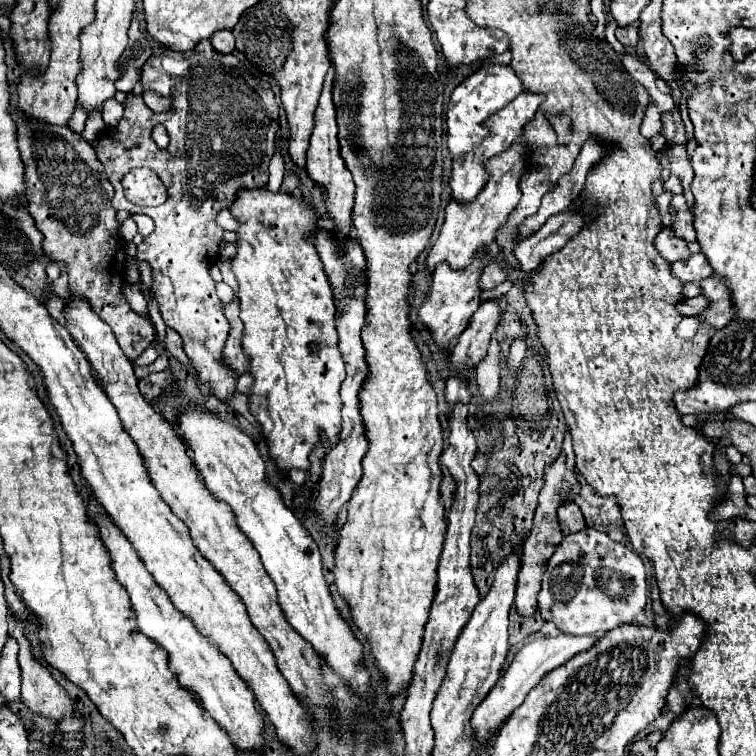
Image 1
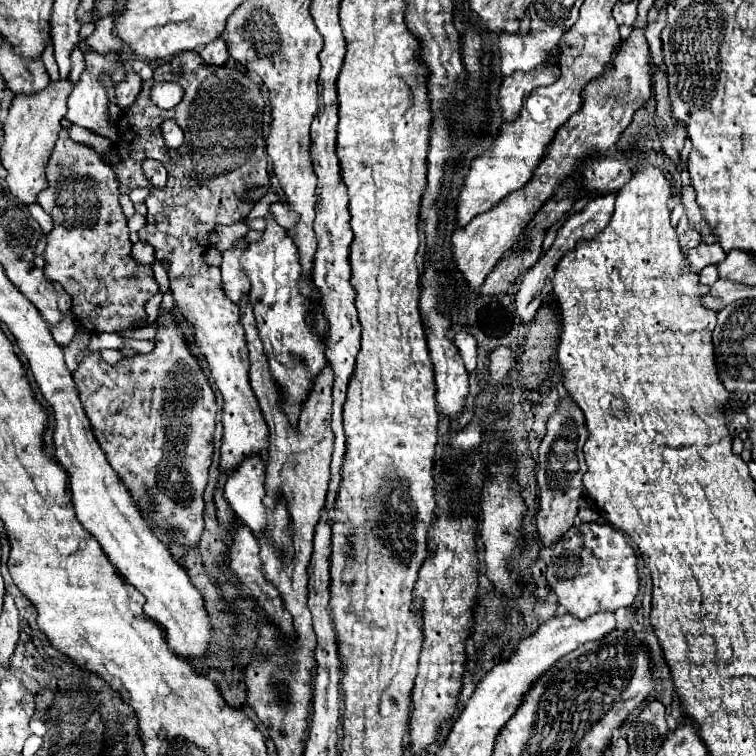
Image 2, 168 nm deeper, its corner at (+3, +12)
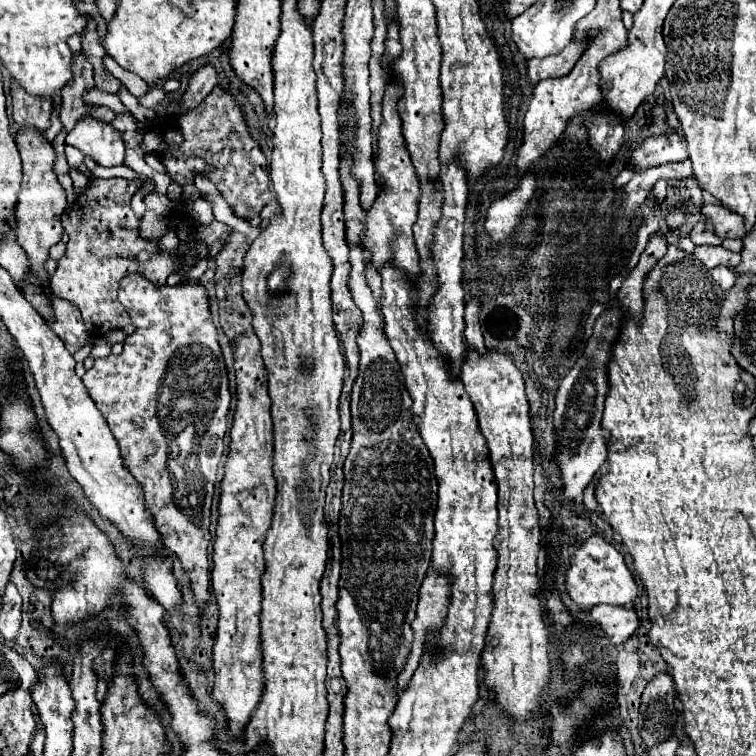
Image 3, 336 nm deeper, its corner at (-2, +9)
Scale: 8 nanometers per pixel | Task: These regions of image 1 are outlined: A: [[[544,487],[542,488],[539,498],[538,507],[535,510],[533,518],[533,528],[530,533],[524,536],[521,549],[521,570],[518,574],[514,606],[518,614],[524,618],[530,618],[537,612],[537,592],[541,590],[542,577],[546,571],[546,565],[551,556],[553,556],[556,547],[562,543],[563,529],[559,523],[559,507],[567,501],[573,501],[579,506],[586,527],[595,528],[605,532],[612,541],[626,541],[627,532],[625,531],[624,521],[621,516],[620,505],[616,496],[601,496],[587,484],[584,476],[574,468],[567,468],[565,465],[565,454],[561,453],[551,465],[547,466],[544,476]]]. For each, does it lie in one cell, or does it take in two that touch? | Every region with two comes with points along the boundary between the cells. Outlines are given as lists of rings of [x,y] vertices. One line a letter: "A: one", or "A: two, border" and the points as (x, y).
A: two, border (576, 470), (574, 473), (579, 483), (579, 489), (574, 495), (573, 500)

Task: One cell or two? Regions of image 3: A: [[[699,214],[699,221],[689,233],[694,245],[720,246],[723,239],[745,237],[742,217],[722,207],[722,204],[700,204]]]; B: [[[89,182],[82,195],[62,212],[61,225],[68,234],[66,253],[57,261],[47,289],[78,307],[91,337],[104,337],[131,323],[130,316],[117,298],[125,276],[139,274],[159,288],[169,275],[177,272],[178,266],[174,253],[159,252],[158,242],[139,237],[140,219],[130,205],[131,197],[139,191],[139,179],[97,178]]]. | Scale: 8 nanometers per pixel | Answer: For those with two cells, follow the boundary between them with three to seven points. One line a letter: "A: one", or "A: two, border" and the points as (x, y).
A: two, border (700, 217), (703, 217), (710, 224), (713, 232), (722, 240)
B: one

